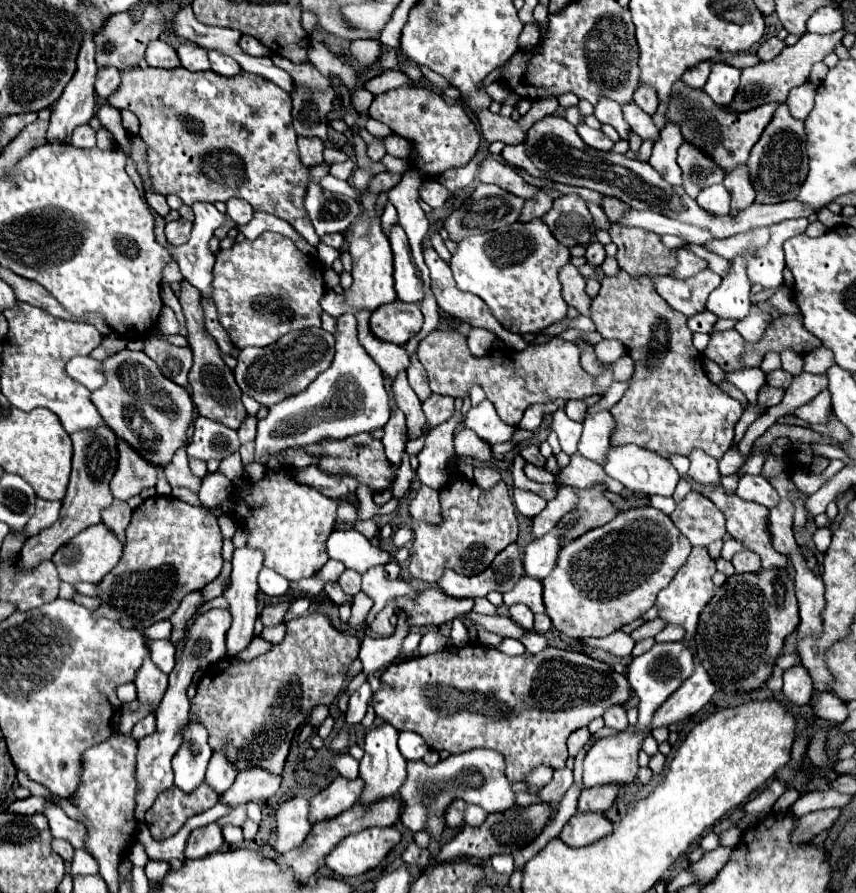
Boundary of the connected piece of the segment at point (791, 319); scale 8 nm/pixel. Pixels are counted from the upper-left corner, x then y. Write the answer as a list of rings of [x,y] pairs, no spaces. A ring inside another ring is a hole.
[[[782,315],[766,329],[755,349],[762,356],[770,351],[780,353],[787,348],[804,355],[806,349],[814,349],[818,345],[820,339],[802,327],[800,315]]]

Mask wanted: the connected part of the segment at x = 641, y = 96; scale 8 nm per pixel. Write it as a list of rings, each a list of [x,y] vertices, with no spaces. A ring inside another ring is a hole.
[[[638,87],[634,93],[634,103],[640,105],[640,109],[644,109],[648,115],[654,115],[658,107],[656,93],[650,87]]]

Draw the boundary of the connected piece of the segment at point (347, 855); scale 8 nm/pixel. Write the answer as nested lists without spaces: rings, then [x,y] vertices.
[[[368,827],[344,837],[326,857],[326,865],[340,877],[362,875],[374,869],[400,841],[394,827]]]

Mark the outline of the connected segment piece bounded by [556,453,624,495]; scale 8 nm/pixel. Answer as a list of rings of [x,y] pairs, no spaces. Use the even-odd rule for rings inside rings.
[[[580,453],[572,455],[570,465],[560,469],[560,473],[556,475],[556,481],[562,485],[572,485],[572,487],[592,487],[594,483],[604,481],[604,485],[608,487],[610,493],[616,493],[616,495],[624,493],[624,487],[618,481],[610,479],[596,461],[590,461],[590,459],[582,457]]]

